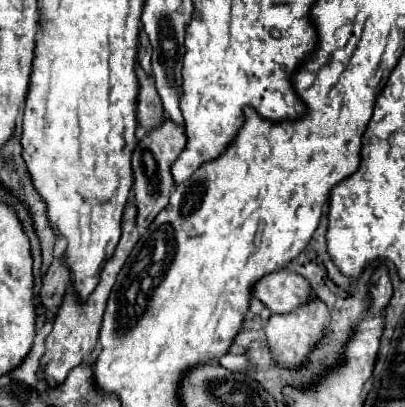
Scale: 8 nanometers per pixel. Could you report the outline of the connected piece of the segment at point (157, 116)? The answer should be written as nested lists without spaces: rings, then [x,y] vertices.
[[[141,66],[135,68],[137,80],[139,80],[139,94],[137,94],[137,120],[139,126],[143,126],[147,132],[151,128],[155,128],[157,124],[163,122],[163,106],[161,106],[161,98],[155,90],[155,84],[151,80],[151,76],[147,76],[143,72]]]

